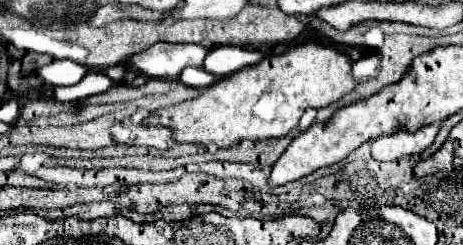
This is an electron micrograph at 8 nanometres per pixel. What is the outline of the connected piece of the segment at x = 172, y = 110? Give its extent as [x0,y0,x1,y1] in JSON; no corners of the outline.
[141,39,357,149]

